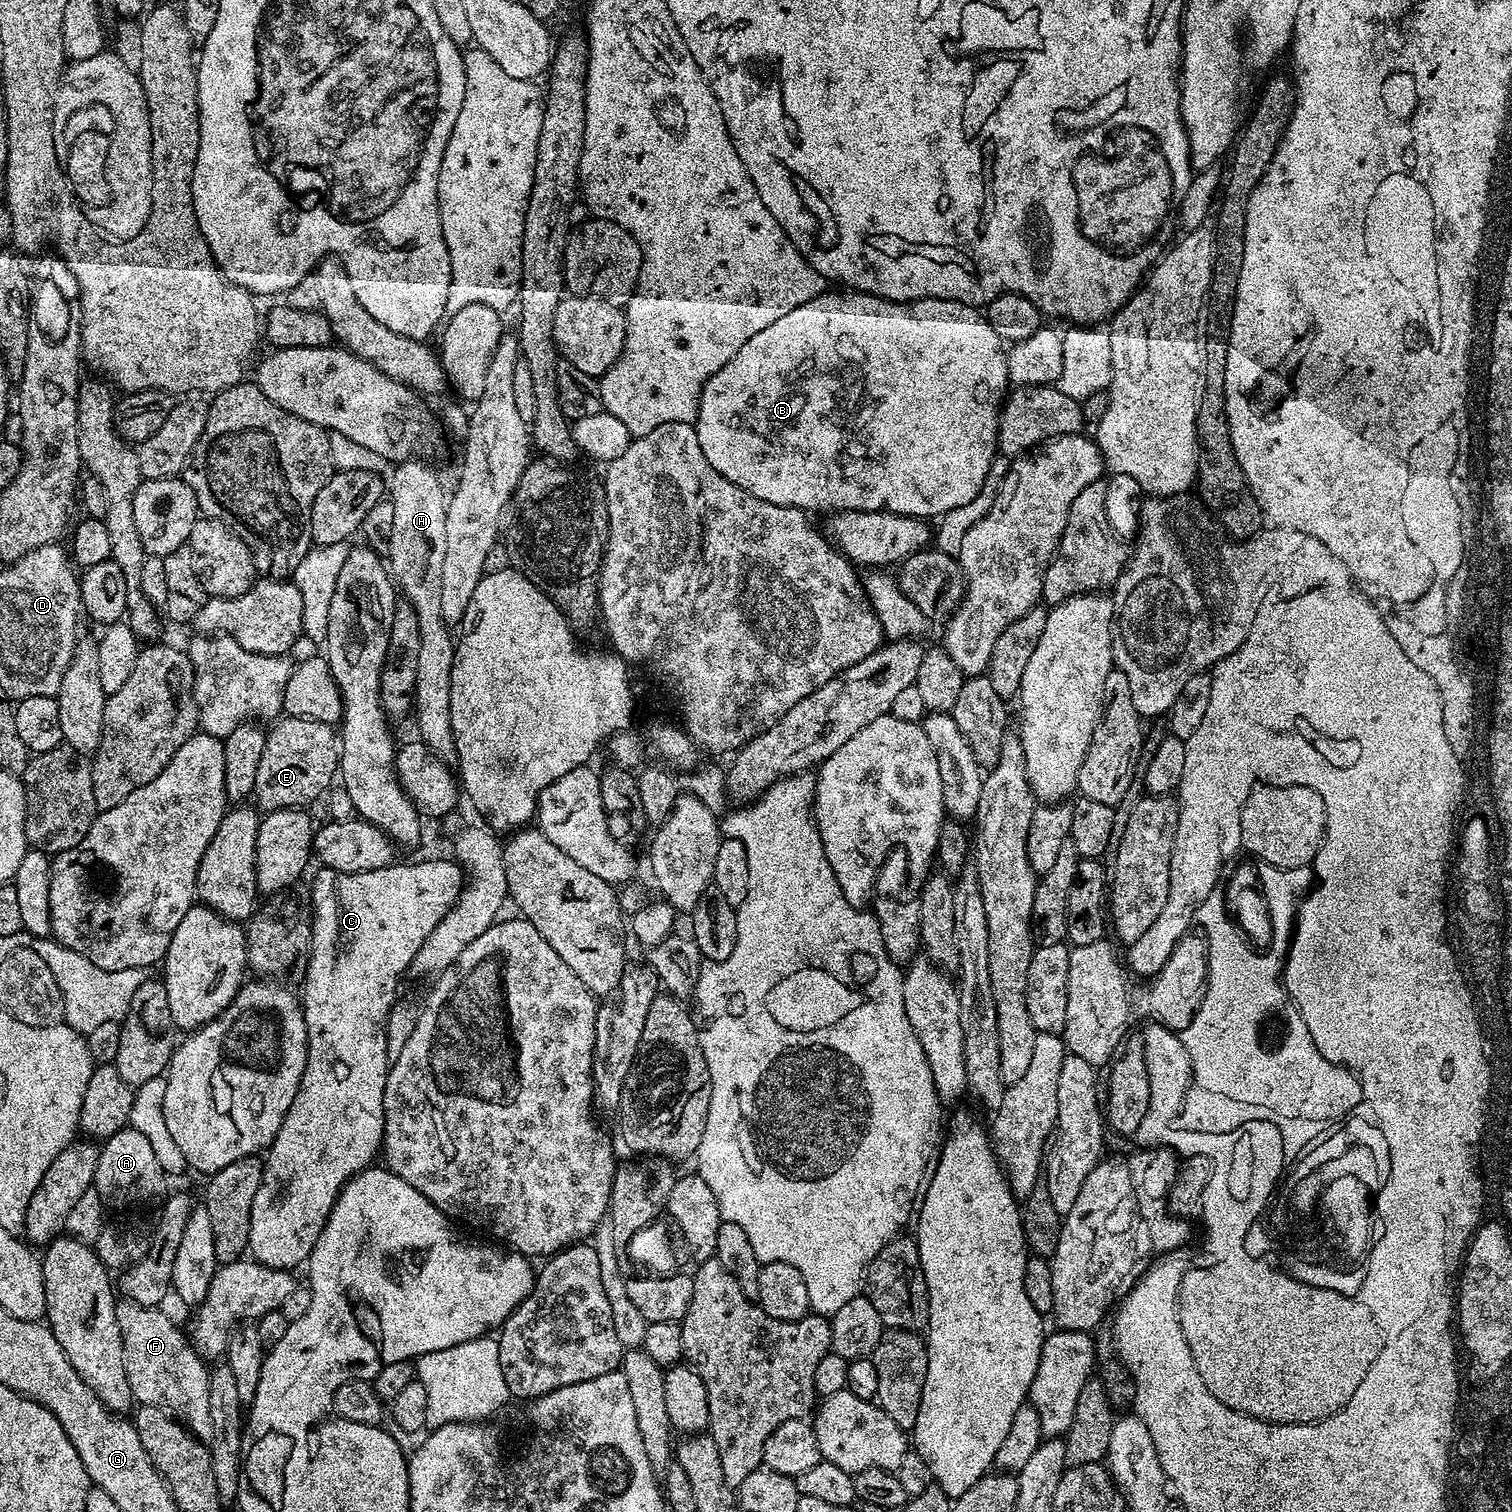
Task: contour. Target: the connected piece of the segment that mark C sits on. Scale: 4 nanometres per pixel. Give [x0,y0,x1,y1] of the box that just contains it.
[248,859,466,1270]

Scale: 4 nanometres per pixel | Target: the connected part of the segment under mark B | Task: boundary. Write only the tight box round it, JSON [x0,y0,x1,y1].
[694,290,1010,519]

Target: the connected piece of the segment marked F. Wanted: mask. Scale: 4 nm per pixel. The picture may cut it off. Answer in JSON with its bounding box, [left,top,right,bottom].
[116,1299,210,1440]

